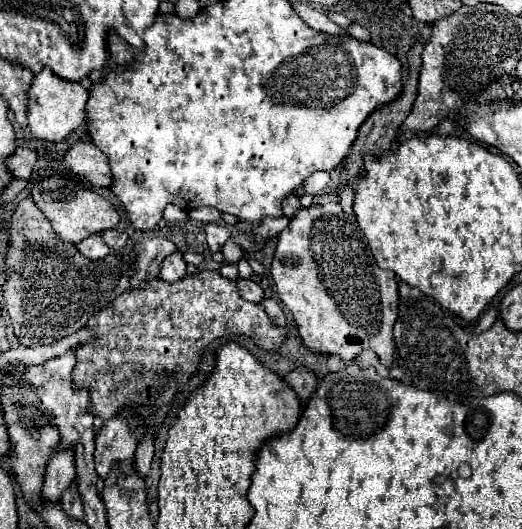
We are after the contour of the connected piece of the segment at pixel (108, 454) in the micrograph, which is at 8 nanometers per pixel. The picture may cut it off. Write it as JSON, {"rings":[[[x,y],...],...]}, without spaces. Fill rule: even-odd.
{"rings":[[[110,418],[96,434],[94,464],[98,476],[106,478],[112,462],[120,462],[124,472],[130,474],[130,464],[140,438],[128,430],[128,418]]]}

